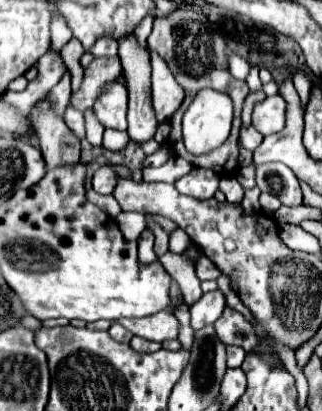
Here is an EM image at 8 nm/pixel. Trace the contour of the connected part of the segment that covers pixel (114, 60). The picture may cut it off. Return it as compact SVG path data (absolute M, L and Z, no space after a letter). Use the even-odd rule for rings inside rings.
M95 57L85 69L83 69L83 81L81 87L71 95L69 105L77 111L85 113L95 107L95 101L107 91L107 85L117 81L121 77L121 61L119 57Z

